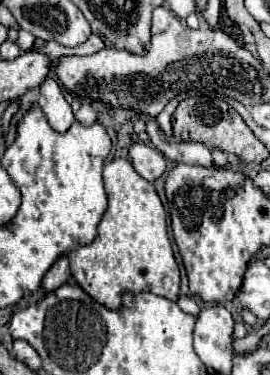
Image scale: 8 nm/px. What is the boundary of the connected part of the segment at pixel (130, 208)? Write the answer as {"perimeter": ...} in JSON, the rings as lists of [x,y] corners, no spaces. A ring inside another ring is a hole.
{"perimeter":[[[125,158],[105,164],[103,182],[109,206],[97,226],[97,238],[67,256],[73,278],[91,298],[111,310],[121,308],[121,294],[125,292],[139,294],[149,290],[175,302],[179,298],[179,266],[173,256],[165,210],[155,186],[139,178]]]}

